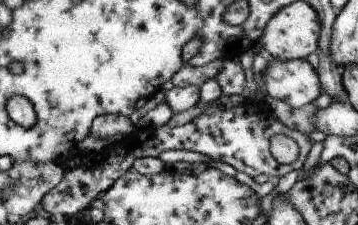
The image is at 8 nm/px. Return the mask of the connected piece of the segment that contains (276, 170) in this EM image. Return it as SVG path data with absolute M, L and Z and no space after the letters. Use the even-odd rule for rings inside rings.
M249 103L231 109L224 107L207 109L186 125L170 127L170 141L168 143L170 143L168 149L186 149L186 151L199 152L212 160L229 164L236 171L243 172L250 178L258 177L258 175L280 177L291 171L302 169L313 144L306 134L295 130L291 131L283 122L270 117L269 114L256 113L251 109ZM274 135L289 136L298 144L299 155L290 165L282 165L272 157L270 139Z

